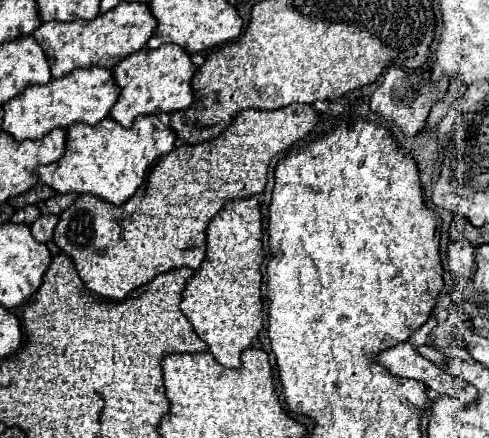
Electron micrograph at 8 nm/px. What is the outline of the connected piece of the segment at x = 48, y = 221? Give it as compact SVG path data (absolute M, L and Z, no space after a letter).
M41 215L39 219L35 219L31 223L31 235L35 237L35 241L47 243L53 237L53 229L55 229L57 221L59 221L59 217L55 217L55 215Z

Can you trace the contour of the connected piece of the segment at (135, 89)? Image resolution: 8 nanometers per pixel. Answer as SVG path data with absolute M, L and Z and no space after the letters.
M161 45L159 49L141 49L111 69L113 81L119 87L117 105L111 107L109 117L119 121L123 127L131 125L131 121L139 115L161 115L189 107L195 101L191 91L191 77L195 75L197 67L191 63L189 53L179 45Z

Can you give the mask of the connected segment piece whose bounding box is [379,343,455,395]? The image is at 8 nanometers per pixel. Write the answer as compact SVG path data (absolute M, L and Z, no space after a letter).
M399 343L395 347L385 349L379 355L379 363L395 377L423 381L439 395L455 395L455 375L441 371L435 363L417 355L411 343Z

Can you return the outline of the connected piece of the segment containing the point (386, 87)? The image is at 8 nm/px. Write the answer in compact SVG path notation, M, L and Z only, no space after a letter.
M389 67L383 77L381 87L371 97L371 111L379 113L383 119L391 119L395 125L401 127L401 131L405 135L415 135L419 129L425 127L425 121L427 121L431 107L445 95L447 87L449 87L447 75L435 79L435 83L433 83L429 71L423 73L423 71Z

